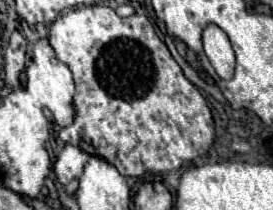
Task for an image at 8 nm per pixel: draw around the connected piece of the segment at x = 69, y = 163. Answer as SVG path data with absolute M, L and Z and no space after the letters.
M65 146L53 164L53 172L61 184L69 184L73 178L79 178L83 172L89 154L77 146Z

